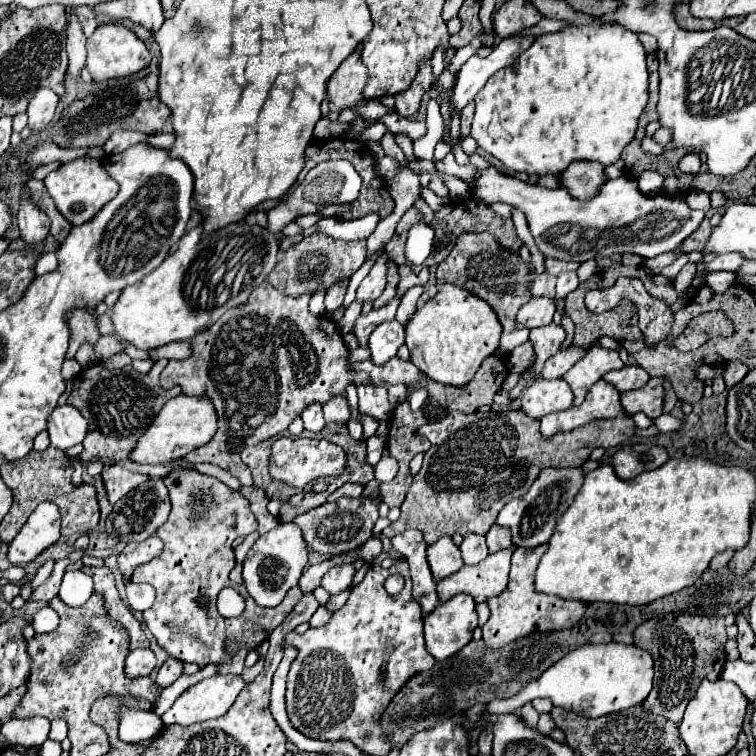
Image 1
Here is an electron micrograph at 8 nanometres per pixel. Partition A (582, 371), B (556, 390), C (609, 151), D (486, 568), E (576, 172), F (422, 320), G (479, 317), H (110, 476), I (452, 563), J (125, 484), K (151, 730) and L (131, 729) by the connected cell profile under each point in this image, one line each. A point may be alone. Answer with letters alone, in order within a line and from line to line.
A
B
C
D
E
F G
H J
I
K L

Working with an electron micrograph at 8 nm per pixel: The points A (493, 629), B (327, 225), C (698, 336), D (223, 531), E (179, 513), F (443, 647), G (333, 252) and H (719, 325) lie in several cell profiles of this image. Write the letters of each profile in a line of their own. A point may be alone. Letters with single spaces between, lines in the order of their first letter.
A
B
C H
D E
F
G

